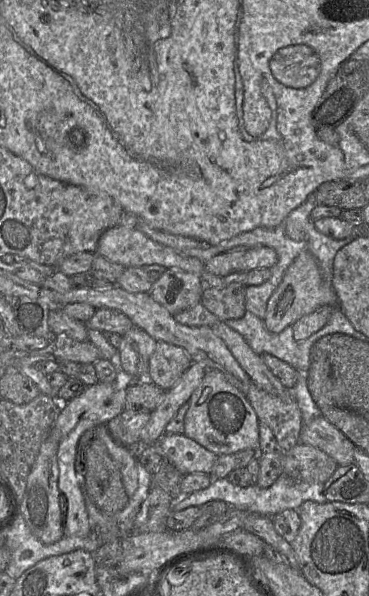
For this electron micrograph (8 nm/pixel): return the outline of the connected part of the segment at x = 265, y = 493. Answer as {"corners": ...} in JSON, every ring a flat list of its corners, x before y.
{"corners":[[282,474,268,488,260,488,256,484,248,487,240,487,232,484,226,478,215,478,211,485,199,491,195,491,181,497,174,497,170,505,170,513,184,510,188,507,201,507,205,503,213,500,226,502,230,507,246,510,253,514,273,517,286,509,298,509,305,501,315,501,325,503,328,500,324,495,324,486,322,483,301,483,294,484,290,479]]}

